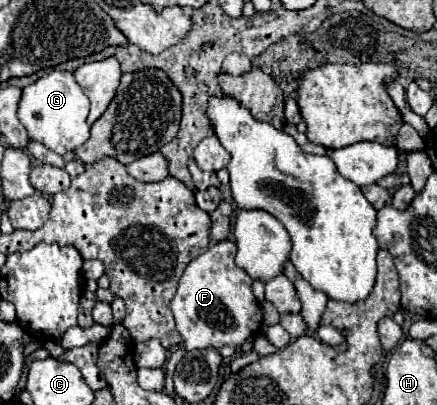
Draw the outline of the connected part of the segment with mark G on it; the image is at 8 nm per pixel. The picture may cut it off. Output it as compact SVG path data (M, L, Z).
M54 68L48 72L48 76L36 80L32 86L26 86L22 90L18 118L28 130L30 140L44 144L56 154L66 154L70 150L76 150L90 138L90 126L86 124L88 108L90 102L84 90L74 80L74 74Z

